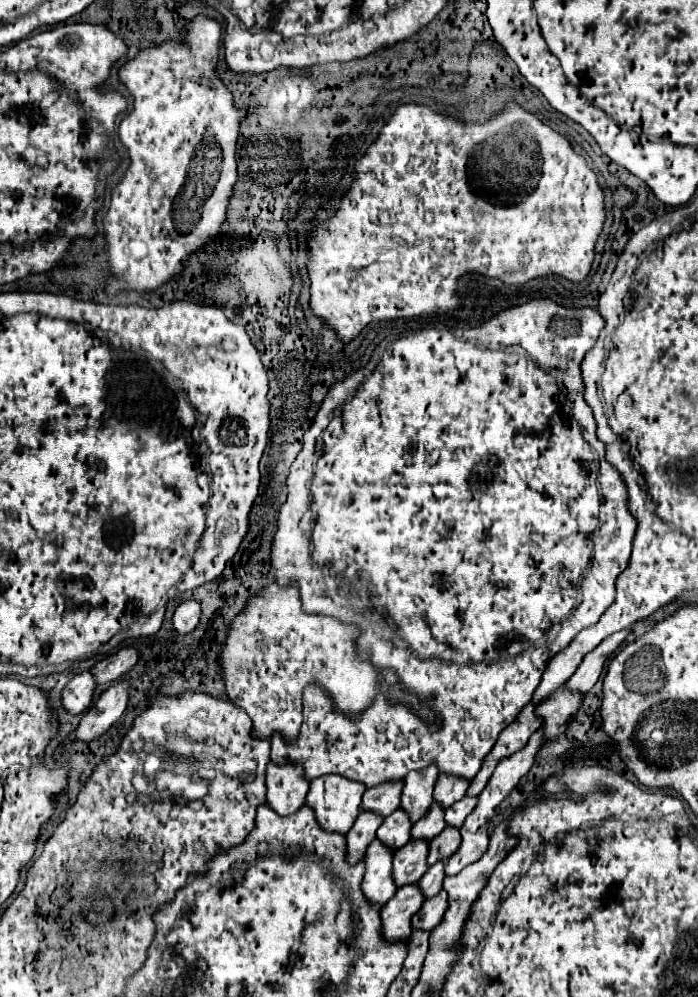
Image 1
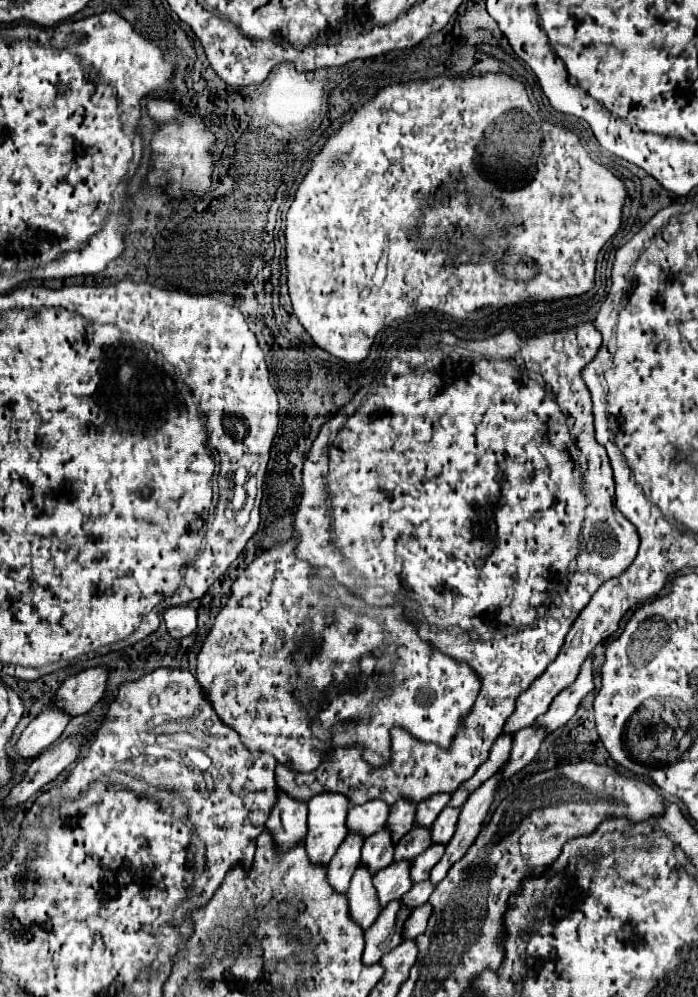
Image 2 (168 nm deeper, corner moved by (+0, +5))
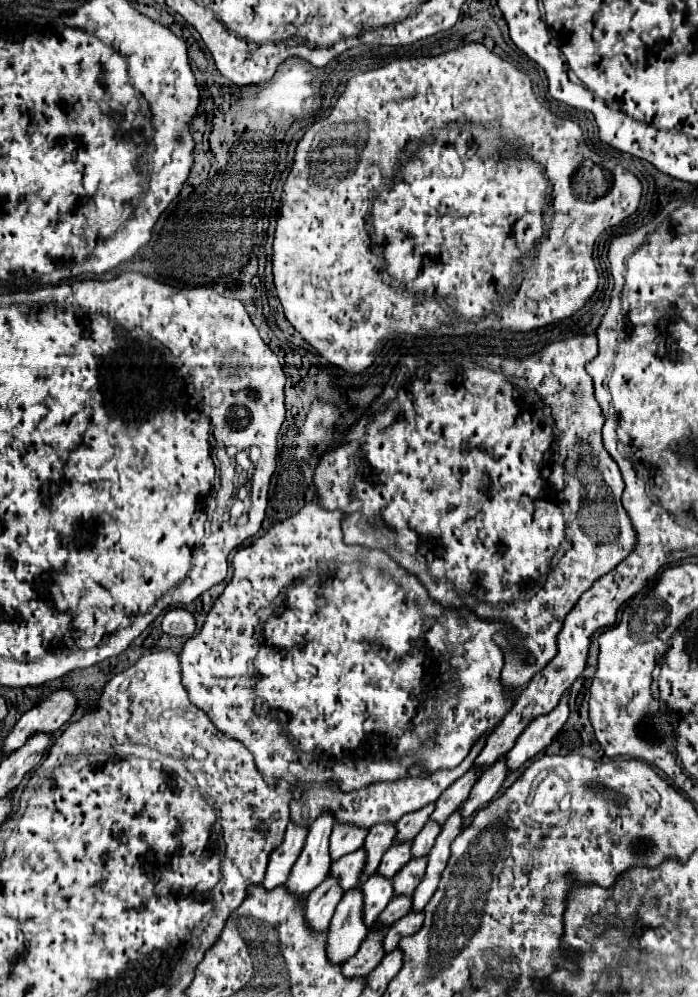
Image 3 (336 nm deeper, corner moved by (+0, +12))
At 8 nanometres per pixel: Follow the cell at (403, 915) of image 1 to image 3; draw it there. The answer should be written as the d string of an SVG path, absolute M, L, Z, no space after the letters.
M370 927L368 937L360 945L358 953L342 965L342 975L348 975L348 979L366 977L384 957L384 951L382 951L382 937L384 935L386 935L386 929Z

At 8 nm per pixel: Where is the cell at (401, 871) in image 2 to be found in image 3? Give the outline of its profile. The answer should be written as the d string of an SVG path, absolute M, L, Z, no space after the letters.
M378 873L368 879L362 887L364 893L364 925L372 927L372 923L378 919L378 915L384 911L388 901L392 899L392 885L390 879L380 877Z

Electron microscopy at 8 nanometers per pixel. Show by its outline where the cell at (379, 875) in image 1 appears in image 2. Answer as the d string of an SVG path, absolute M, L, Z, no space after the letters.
M360 864L352 876L350 888L348 888L348 904L350 904L350 914L360 922L360 926L366 930L372 926L376 916L380 914L380 900L378 892L372 884L374 874L368 870L366 864Z

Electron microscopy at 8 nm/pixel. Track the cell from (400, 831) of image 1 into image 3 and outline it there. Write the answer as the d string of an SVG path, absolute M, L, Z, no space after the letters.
M364 849L354 851L352 855L346 855L344 859L338 859L336 863L332 863L330 875L338 879L342 891L348 891L354 887L354 883L358 883L360 867L364 867Z

